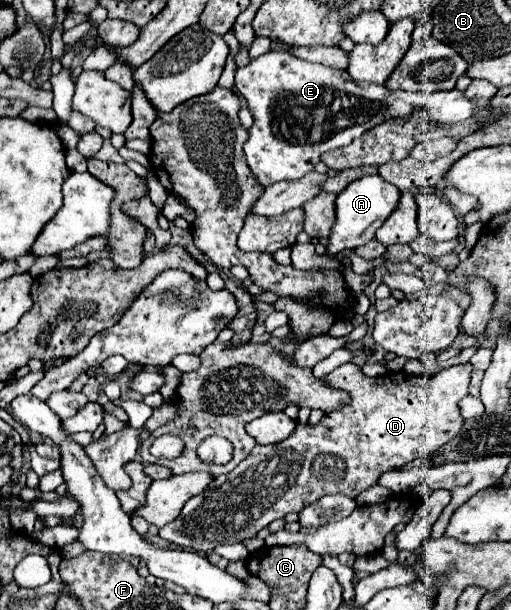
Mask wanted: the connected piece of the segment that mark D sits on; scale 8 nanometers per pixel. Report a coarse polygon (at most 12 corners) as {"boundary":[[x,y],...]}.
{"boundary":[[466,362],[432,378],[324,380],[352,394],[318,426],[254,446],[160,536],[252,538],[460,432]]}

